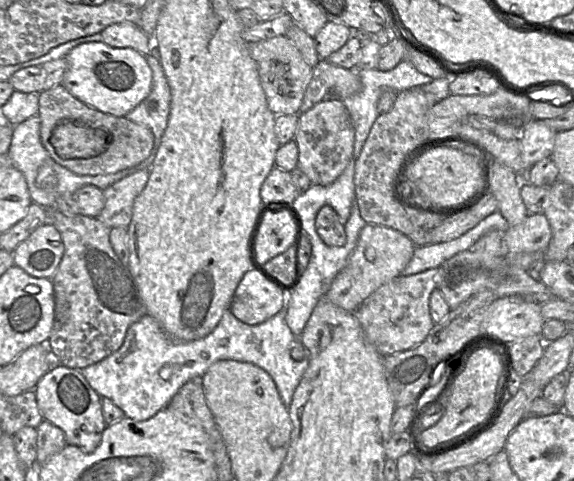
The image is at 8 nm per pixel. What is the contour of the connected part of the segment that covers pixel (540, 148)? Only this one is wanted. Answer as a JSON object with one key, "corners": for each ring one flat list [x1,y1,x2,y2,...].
{"corners":[[533,119,522,128,519,140,524,169,529,169,538,161,551,156,556,133,545,120]]}

